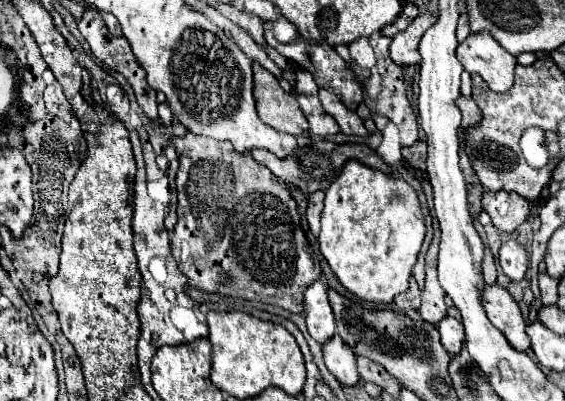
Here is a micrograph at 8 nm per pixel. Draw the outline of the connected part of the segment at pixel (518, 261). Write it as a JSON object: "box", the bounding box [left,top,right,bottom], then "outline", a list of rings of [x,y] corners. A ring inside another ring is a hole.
{"box":[500,240,528,282],"outline":[[[508,240],[502,244],[500,248],[500,264],[504,274],[514,280],[520,282],[528,270],[528,256],[526,250],[516,242],[516,240]]]}

